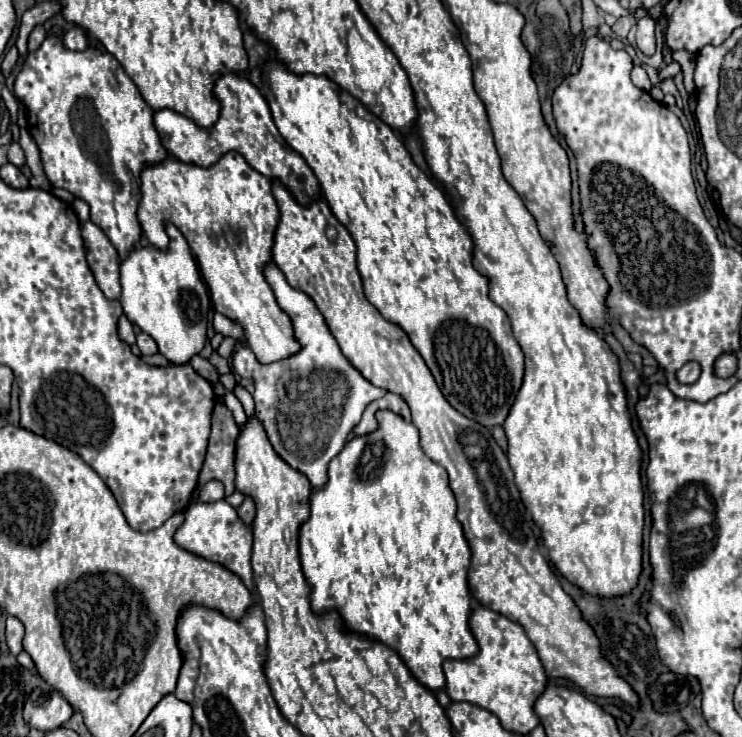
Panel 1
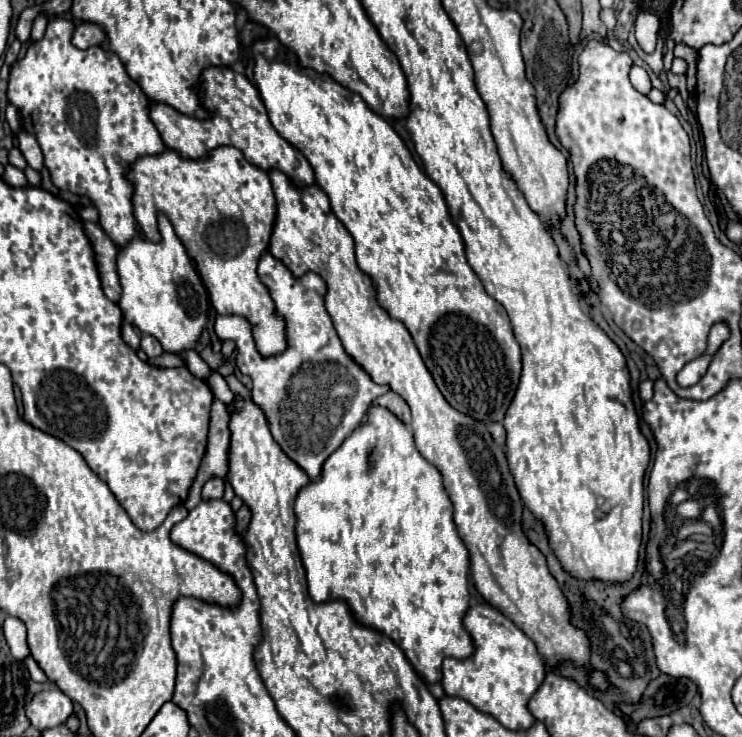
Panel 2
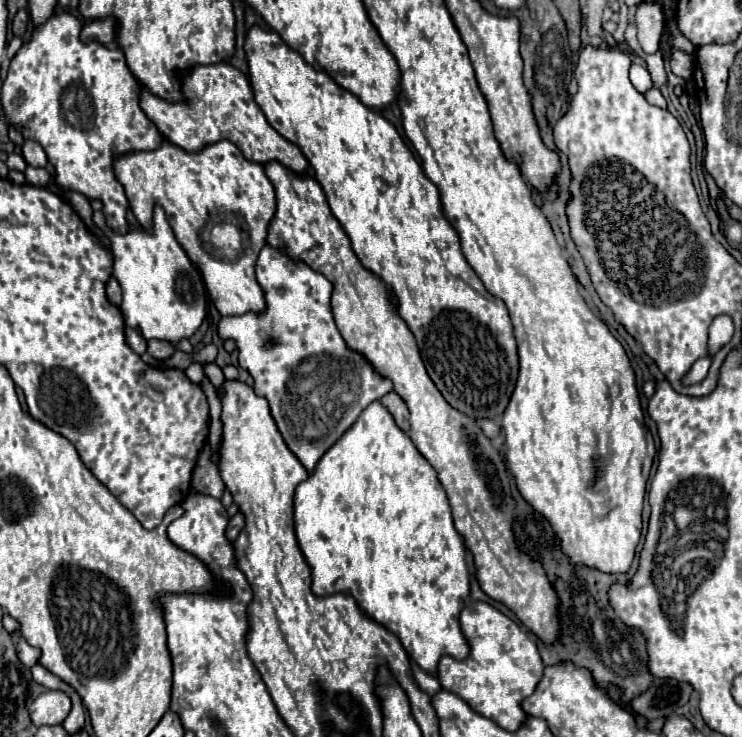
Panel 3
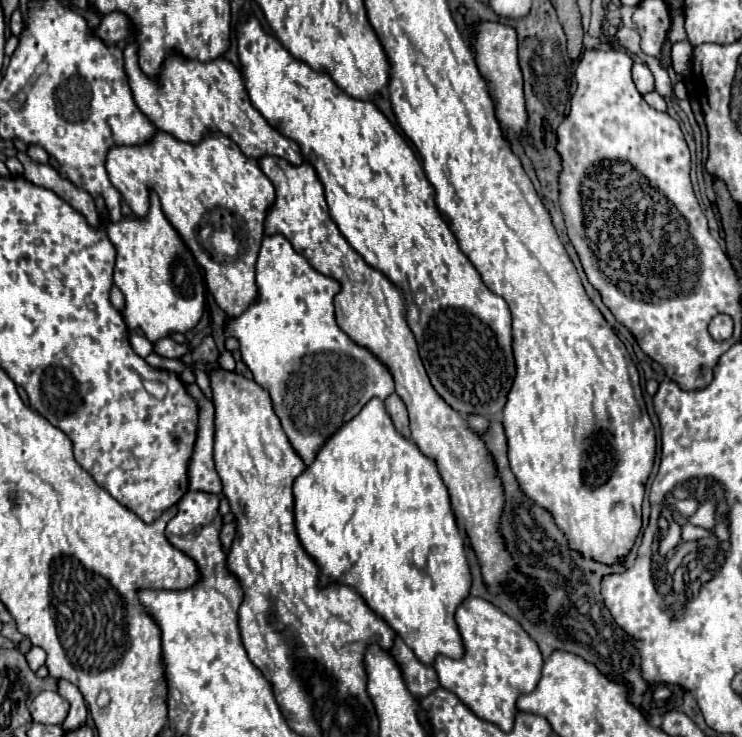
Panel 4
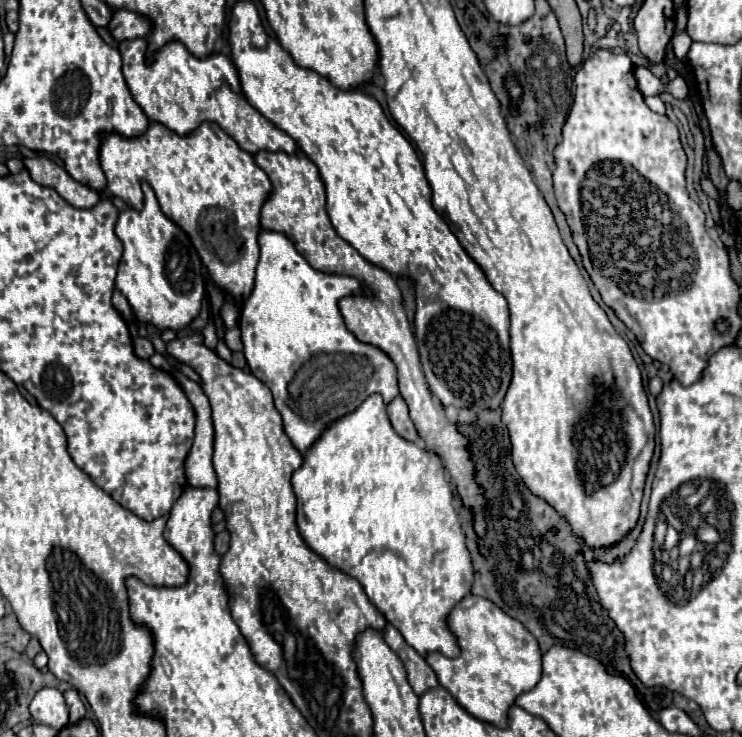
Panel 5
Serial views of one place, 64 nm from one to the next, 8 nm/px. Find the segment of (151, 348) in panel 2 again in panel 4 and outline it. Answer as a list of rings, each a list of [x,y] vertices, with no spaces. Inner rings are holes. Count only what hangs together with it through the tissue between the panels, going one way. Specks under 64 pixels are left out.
[[[162,338],[154,344],[154,352],[164,356],[164,358],[182,358],[184,354],[190,352],[190,346],[188,344],[178,344],[170,338]]]

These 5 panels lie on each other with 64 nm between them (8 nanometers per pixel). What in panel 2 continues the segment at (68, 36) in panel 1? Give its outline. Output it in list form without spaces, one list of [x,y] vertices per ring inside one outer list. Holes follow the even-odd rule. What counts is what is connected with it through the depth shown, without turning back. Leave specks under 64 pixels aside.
[[[84,22],[84,24],[78,24],[76,26],[76,32],[72,36],[72,42],[78,48],[90,48],[94,44],[106,42],[106,32],[100,26],[96,26],[96,24]]]

